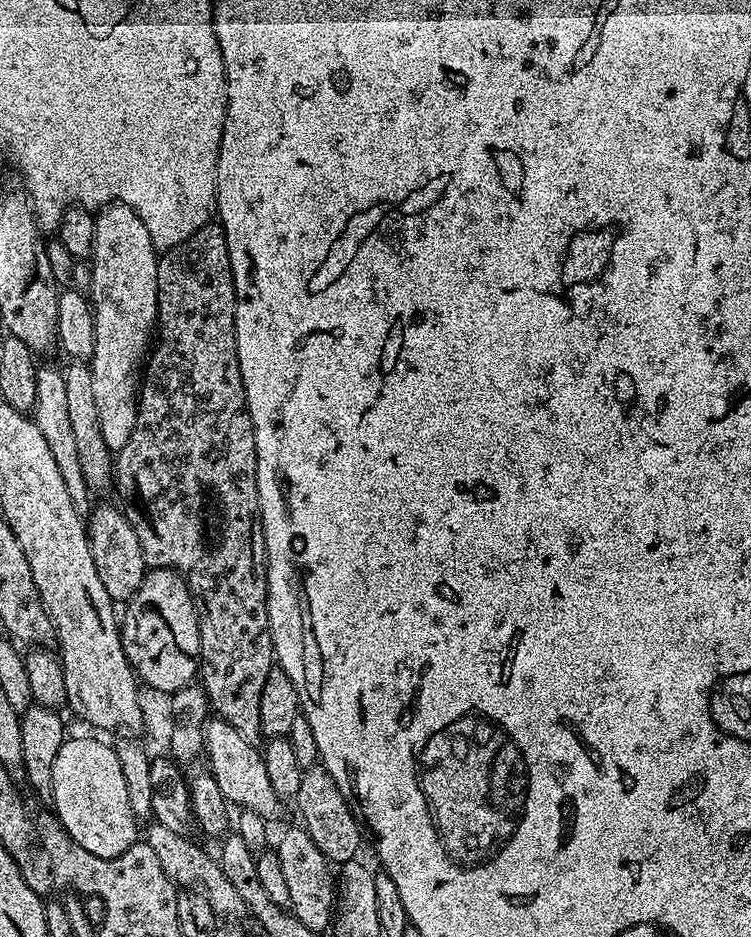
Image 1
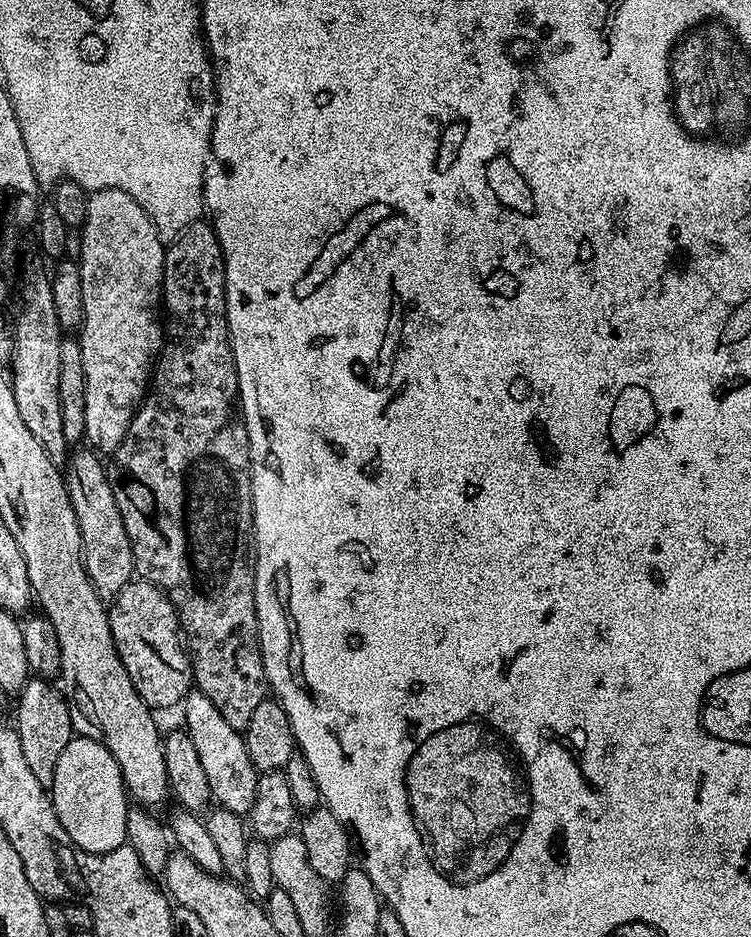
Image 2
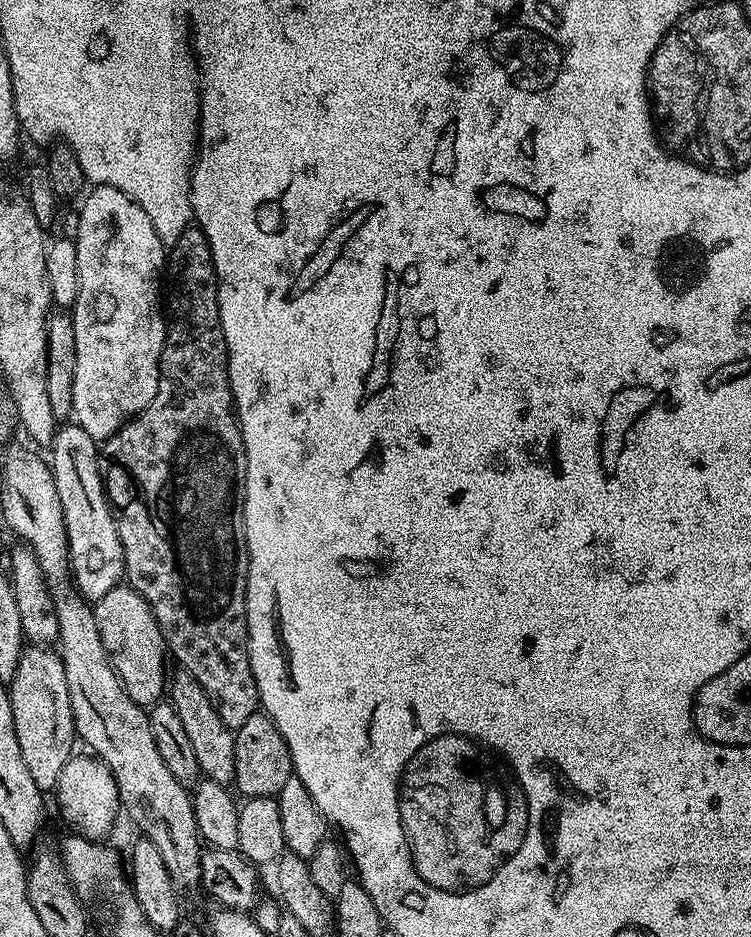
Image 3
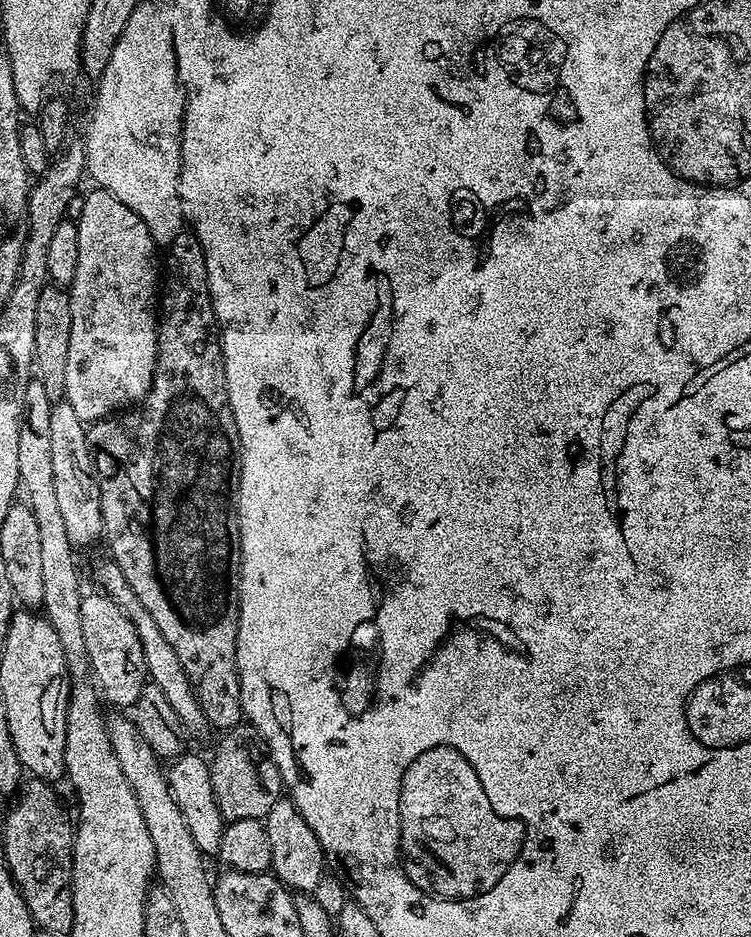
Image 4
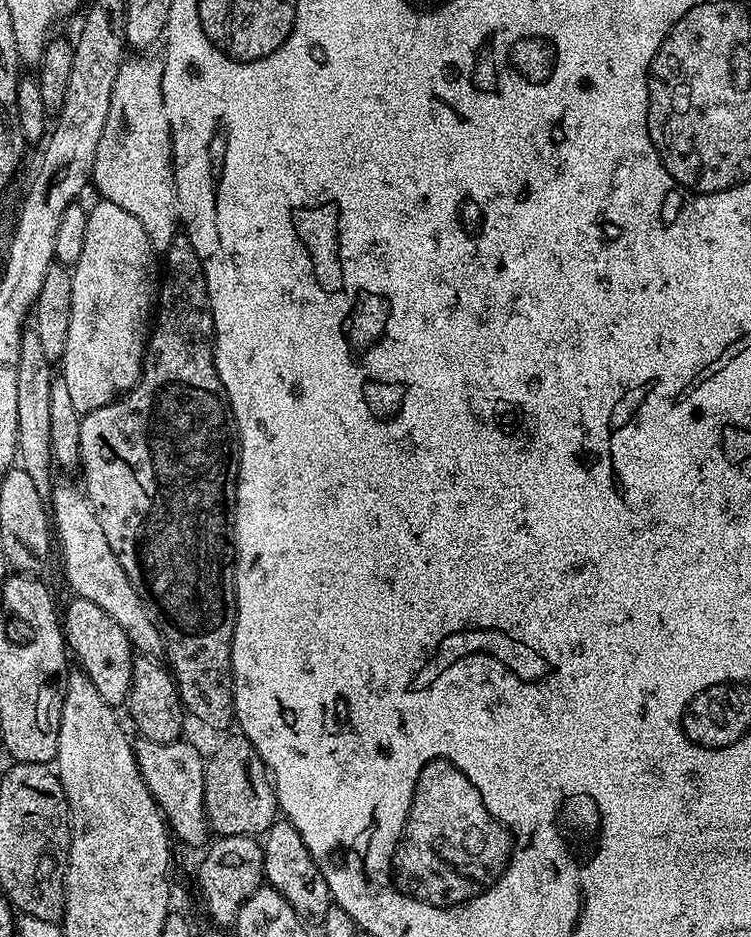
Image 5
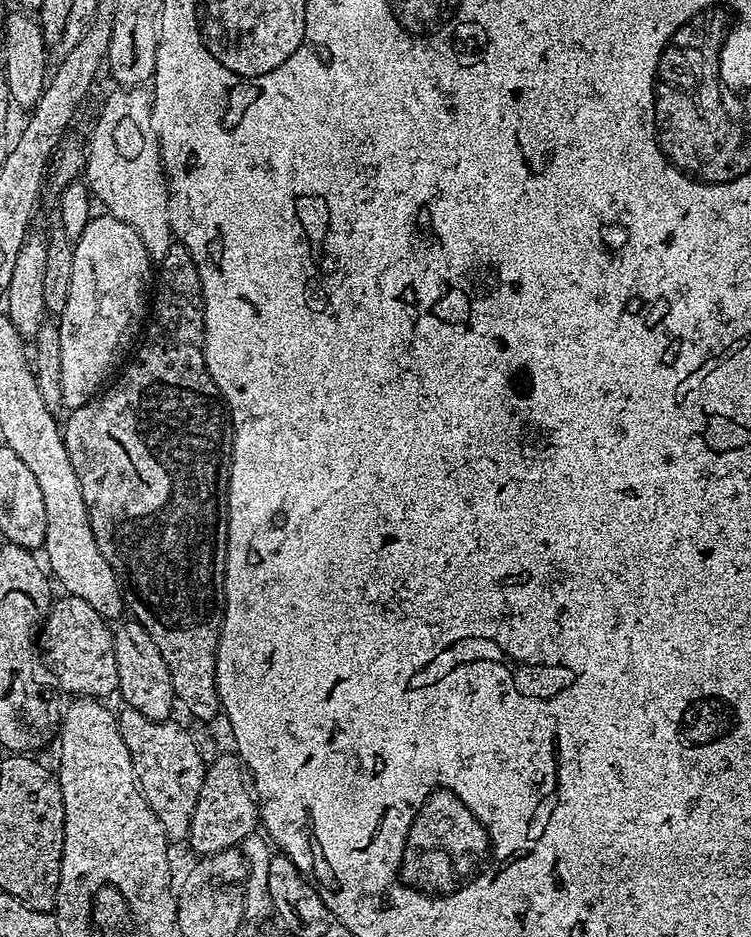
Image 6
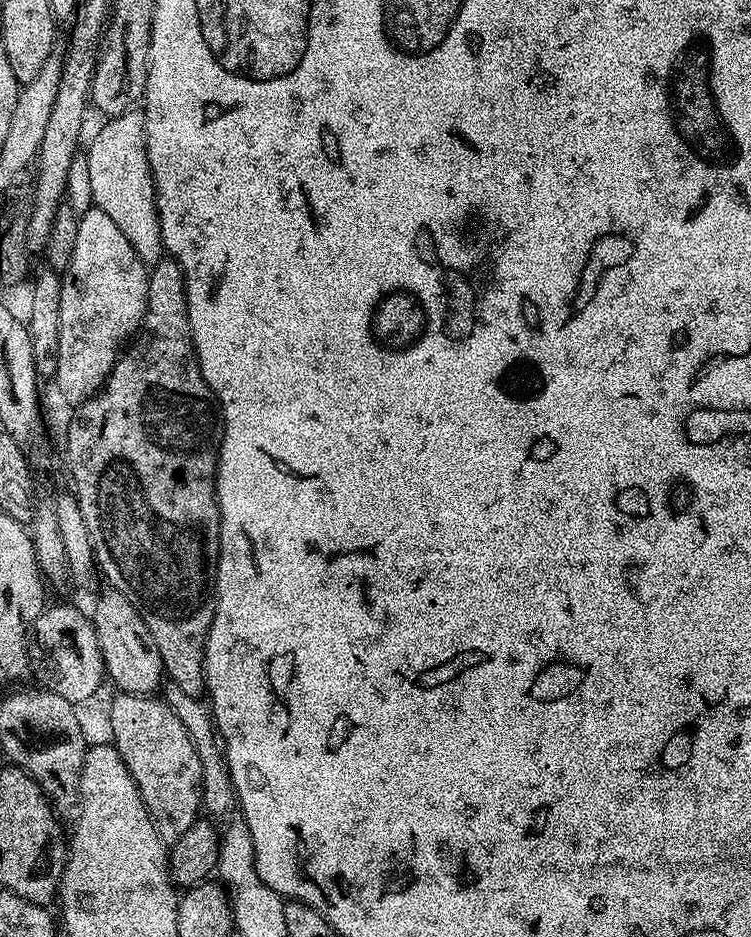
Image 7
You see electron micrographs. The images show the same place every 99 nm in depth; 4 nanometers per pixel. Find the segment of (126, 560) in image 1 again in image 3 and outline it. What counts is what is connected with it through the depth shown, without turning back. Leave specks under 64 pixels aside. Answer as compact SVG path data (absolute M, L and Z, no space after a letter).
M64 422L56 429L50 451L52 477L66 526L70 576L75 591L85 601L95 602L102 598L102 594L110 594L110 590L121 587L126 576L116 518L113 509L108 509L108 500L104 497L106 480L104 484L100 477L98 441L90 438L90 434L86 434L86 430L82 430L82 426L75 422Z

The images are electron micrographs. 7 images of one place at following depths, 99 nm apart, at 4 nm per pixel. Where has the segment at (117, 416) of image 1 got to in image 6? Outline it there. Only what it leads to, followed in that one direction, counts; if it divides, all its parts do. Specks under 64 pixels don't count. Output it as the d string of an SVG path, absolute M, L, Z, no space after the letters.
M93 215L86 230L74 241L70 298L66 298L64 311L58 316L65 409L81 408L95 400L121 371L145 327L153 288L154 262L146 254L138 230L113 216Z

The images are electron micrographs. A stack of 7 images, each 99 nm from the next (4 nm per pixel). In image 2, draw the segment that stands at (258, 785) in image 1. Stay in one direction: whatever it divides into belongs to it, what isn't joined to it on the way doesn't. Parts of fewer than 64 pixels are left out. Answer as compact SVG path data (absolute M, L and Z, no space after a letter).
M193 690L184 697L182 709L184 708L183 727L190 734L194 747L198 750L198 759L202 761L202 767L206 779L210 781L212 799L221 808L226 808L244 816L251 813L256 797L256 767L250 762L246 742L243 735L222 714L218 714L218 706L206 698L199 690Z

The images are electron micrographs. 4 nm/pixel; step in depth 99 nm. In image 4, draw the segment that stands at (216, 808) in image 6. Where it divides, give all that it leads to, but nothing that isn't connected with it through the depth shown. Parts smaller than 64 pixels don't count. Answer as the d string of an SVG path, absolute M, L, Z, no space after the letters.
M241 722L236 728L223 733L220 745L216 748L216 757L211 757L212 785L218 802L218 810L225 821L258 820L263 821L270 806L282 799L282 777L280 767L271 755L266 754L266 745L258 730L247 722Z

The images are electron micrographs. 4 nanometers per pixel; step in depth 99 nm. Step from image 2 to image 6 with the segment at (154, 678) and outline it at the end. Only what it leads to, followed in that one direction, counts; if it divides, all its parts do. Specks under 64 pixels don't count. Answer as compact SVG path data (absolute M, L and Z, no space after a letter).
M67 594L61 597L61 600L60 597L53 599L46 621L47 659L56 667L56 683L72 698L108 698L104 696L111 692L113 695L118 689L118 658L114 658L113 629L109 621L87 602L82 602L82 598Z

